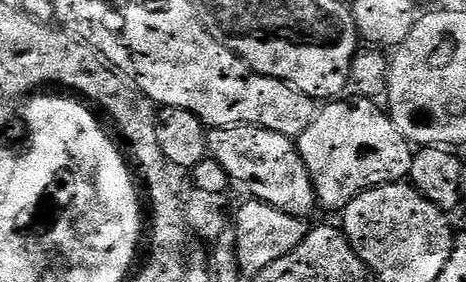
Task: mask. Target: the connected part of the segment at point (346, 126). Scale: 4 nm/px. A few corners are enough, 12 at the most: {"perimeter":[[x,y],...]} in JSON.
{"perimeter":[[365,98],[323,103],[296,138],[341,213],[410,175],[415,149]]}

